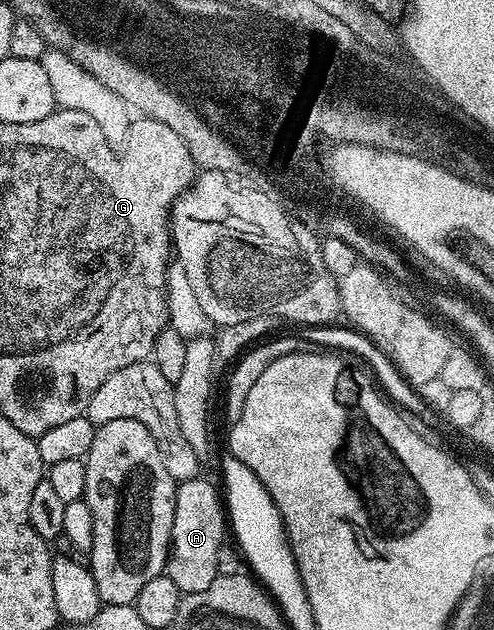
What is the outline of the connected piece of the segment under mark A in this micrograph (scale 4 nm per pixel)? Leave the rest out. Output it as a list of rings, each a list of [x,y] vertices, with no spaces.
[[[199,475],[181,482],[174,491],[174,518],[172,519],[172,535],[170,536],[170,554],[166,556],[165,576],[176,583],[179,594],[199,593],[212,584],[212,579],[218,576],[216,569],[216,555],[223,547],[226,533],[228,537],[228,513],[224,508],[220,489],[210,481],[205,481],[205,476]]]

